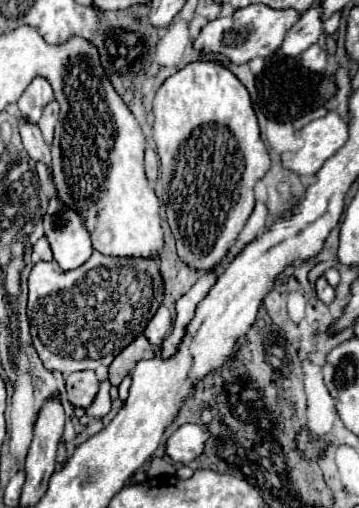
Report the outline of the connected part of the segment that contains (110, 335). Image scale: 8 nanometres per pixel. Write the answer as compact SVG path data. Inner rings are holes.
M98 251L78 269L62 271L56 261L36 263L30 277L30 299L28 299L28 319L32 343L46 369L56 369L62 375L108 367L112 359L128 347L138 335L144 333L146 325L154 317L156 309L164 301L164 281L154 257L108 257Z

